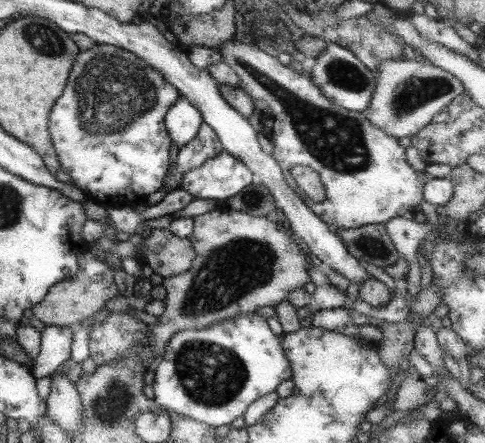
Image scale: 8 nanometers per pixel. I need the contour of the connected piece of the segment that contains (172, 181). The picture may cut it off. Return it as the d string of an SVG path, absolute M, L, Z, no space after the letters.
M201 123L199 130L192 141L185 143L178 149L173 167L166 173L160 191L175 191L179 188L182 173L195 169L209 158L215 157L222 150L221 144L213 129Z

